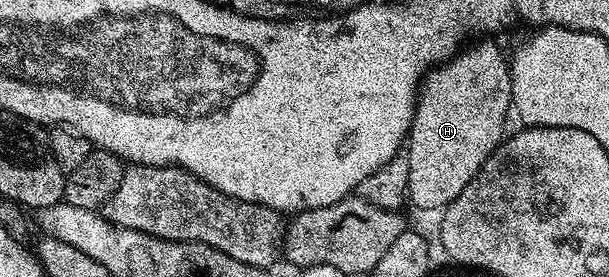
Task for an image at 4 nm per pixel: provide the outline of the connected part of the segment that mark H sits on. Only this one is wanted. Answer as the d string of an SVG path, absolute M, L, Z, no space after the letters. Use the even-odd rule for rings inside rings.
M482 39L479 45L474 45L470 50L459 51L454 54L448 61L443 61L434 66L433 69L427 72L426 76L422 78L421 86L418 90L416 104L414 107L414 118L410 124L410 136L408 144L404 149L404 156L408 159L408 191L406 192L409 204L415 205L418 209L435 209L441 211L446 206L451 205L460 195L460 191L464 191L464 187L468 187L468 183L472 180L479 171L482 170L482 164L488 158L494 156L495 149L502 144L506 129L506 116L511 116L512 106L510 104L510 96L512 95L512 83L510 82L510 66L508 64L507 54L502 54L502 49L498 45L493 45L493 40Z

